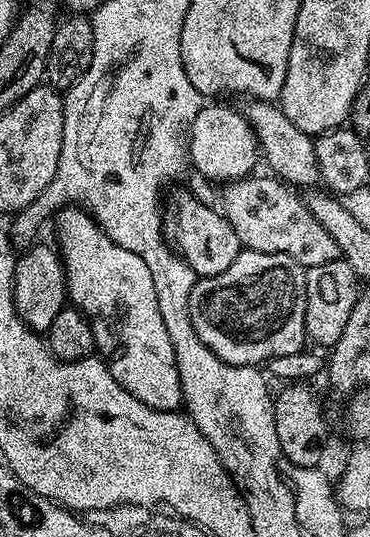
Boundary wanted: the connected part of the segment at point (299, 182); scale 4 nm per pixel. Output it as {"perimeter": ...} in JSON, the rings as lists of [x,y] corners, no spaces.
{"perimeter":[[[256,100],[244,107],[245,119],[255,132],[260,157],[270,166],[272,173],[283,182],[288,182],[294,188],[313,188],[321,182],[319,160],[317,159],[316,141],[307,132],[295,128],[291,120],[281,110],[280,105]]]}

